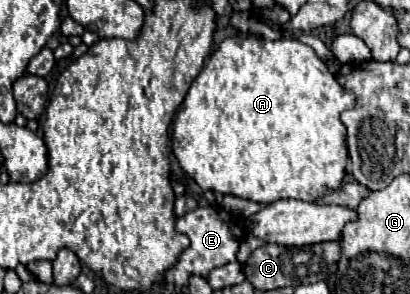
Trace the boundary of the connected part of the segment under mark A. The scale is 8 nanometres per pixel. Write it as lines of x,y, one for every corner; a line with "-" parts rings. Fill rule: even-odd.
236,35
220,43
192,81
174,119
172,149
182,171
202,189
236,195
260,205
288,197
314,203
342,185
348,149
340,113
354,105
354,93
338,85
312,47
298,39
268,41
260,35

